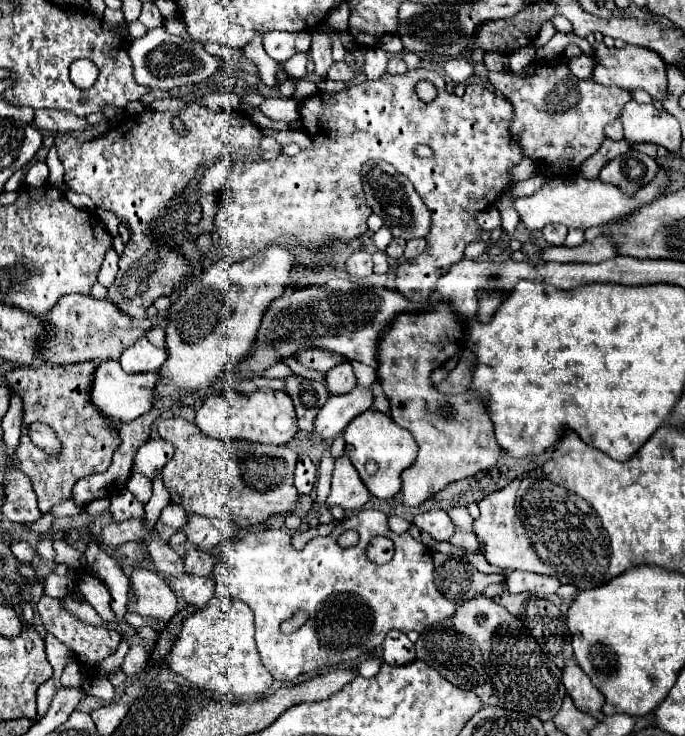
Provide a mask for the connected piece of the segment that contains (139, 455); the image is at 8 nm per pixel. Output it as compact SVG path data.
M147 440L135 452L133 472L139 472L151 480L163 470L163 466L173 458L173 444L165 440Z

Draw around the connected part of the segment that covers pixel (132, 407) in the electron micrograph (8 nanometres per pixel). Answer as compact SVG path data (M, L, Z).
M105 360L95 370L93 390L91 390L91 402L109 418L119 422L131 422L143 414L147 414L153 408L155 392L157 392L157 380L159 372L139 372L139 374L127 374L121 370L121 364L117 360Z

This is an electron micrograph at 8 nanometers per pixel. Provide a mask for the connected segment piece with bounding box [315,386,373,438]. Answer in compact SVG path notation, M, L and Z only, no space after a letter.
M355 386L347 394L333 394L323 410L319 410L319 418L315 420L315 436L335 438L345 426L365 410L373 406L373 390L365 386Z

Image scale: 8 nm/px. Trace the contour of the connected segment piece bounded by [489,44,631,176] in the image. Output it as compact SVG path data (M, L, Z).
M567 44L564 61L558 64L533 62L519 74L489 72L489 82L513 104L509 134L519 142L525 158L547 164L557 176L575 176L579 166L603 144L603 128L619 118L619 110L631 100L631 92L607 88L593 80L579 80L567 70L567 62L583 55L575 44Z

